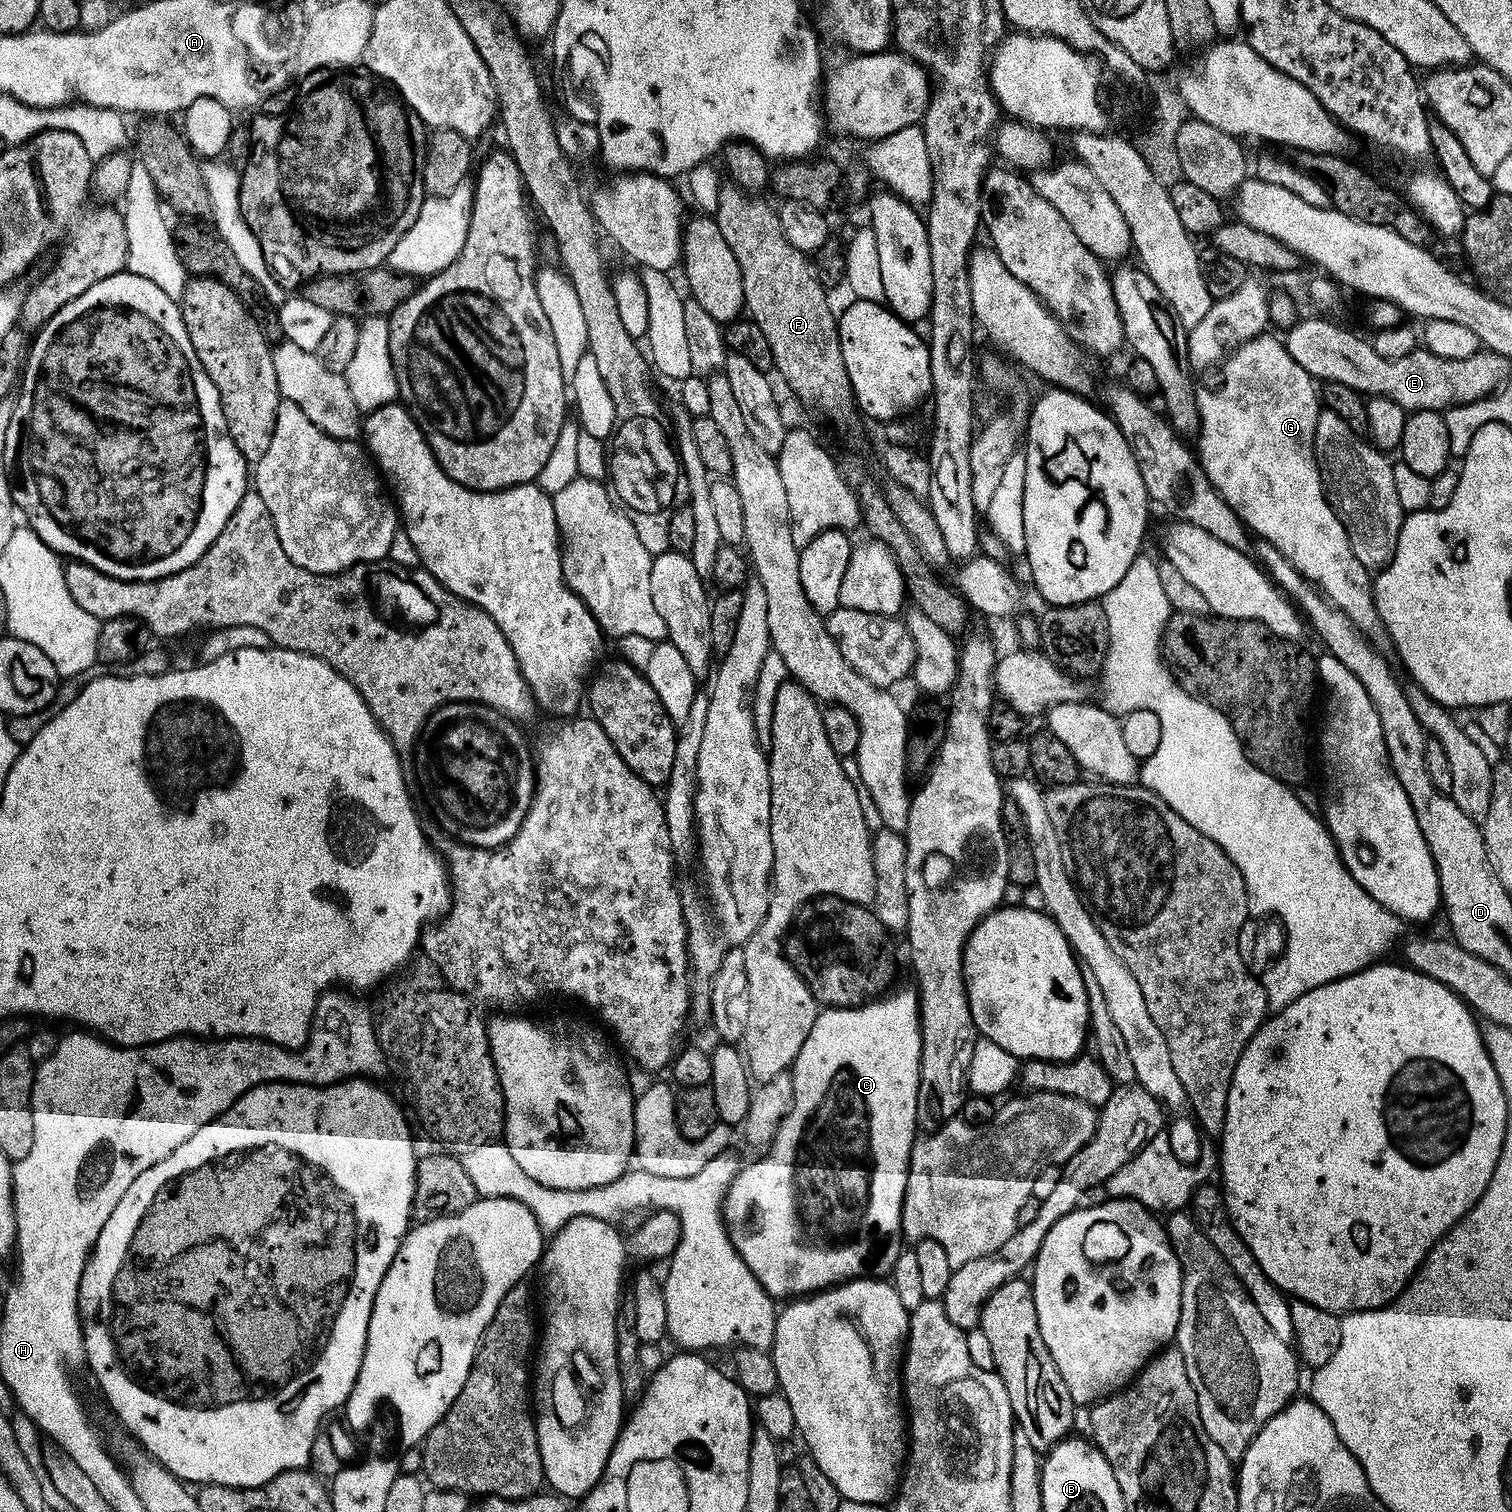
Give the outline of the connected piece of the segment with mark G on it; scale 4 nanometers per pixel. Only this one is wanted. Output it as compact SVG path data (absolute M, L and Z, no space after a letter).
M1268 335L1254 337L1223 361L1217 388L1209 392L1196 392L1196 405L1200 407L1200 430L1195 437L1194 448L1200 465L1204 467L1208 481L1238 514L1245 528L1255 535L1257 532L1261 541L1273 544L1313 586L1320 589L1335 608L1347 614L1357 630L1365 634L1379 633L1382 625L1376 609L1373 577L1369 569L1354 558L1354 550L1350 550L1344 523L1330 506L1320 477L1320 466L1313 455L1316 423L1322 411L1322 396L1317 381L1302 370L1294 358L1290 358L1281 337L1279 340Z

